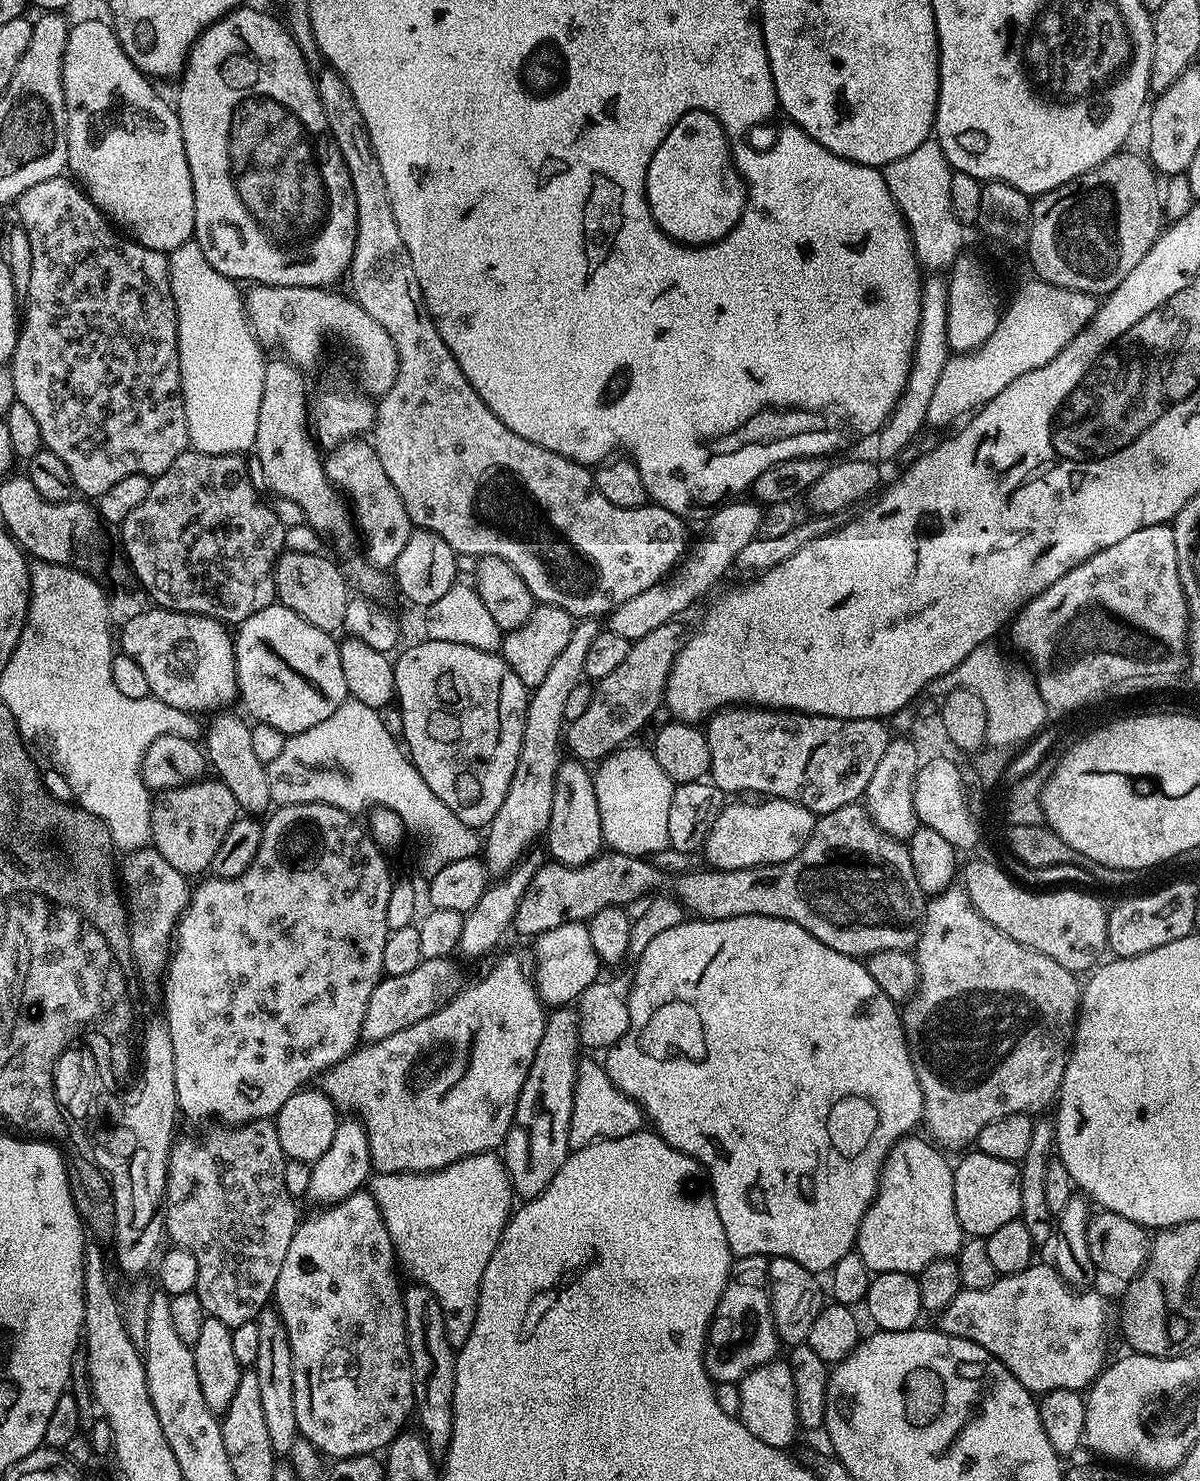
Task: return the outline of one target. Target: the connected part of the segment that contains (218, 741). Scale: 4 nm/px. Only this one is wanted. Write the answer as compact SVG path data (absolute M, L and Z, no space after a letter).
M221 711L215 713L206 724L204 730L204 749L207 761L216 770L215 775L223 781L225 786L234 794L237 807L247 815L260 816L272 804L270 794L267 765L258 758L258 754L251 745L251 725L246 723L234 712Z

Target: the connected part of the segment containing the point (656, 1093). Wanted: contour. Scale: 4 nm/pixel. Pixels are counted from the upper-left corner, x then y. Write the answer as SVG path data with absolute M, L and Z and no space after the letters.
M773 916L685 919L651 939L649 946L642 950L630 980L633 988L626 992L630 1026L620 1041L607 1049L605 1056L608 1057L602 1060L610 1082L640 1105L651 1127L666 1143L704 1165L733 1257L781 1256L798 1262L798 1266L806 1266L806 1270L814 1274L827 1273L838 1258L855 1249L860 1223L876 1199L876 1187L880 1185L880 1172L889 1150L924 1119L922 1088L918 1086L918 1074L914 1074L904 1037L901 1009L886 998L886 990L870 978L867 963L838 950L830 950L830 946L818 942L818 938L802 930L802 926Z

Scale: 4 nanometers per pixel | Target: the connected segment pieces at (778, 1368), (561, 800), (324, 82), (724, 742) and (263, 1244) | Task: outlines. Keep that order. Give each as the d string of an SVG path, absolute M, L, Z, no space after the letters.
M783 1359L771 1360L768 1364L750 1370L739 1380L740 1414L739 1419L754 1434L754 1438L762 1438L766 1446L774 1446L785 1450L791 1449L796 1436L798 1421L792 1398L794 1374L788 1369Z
M567 759L556 773L554 803L548 831L544 835L549 856L555 863L582 865L599 855L604 846L601 815L598 814L595 777L583 761Z
M324 66L316 76L316 89L318 98L322 102L322 110L326 110L326 122L330 126L330 134L346 162L350 182L354 186L356 241L350 269L350 280L352 276L350 292L360 303L362 310L366 310L366 314L370 314L370 318L374 318L374 322L378 322L378 326L382 326L382 330L386 330L386 334L390 334L390 338L394 342L394 350L398 350L398 374L390 388L375 401L376 420L370 429L370 443L375 448L382 467L386 470L386 475L390 477L390 482L394 482L398 494L402 494L402 502L406 502L406 514L410 514L413 525L425 532L438 533L461 557L493 556L502 558L502 562L510 562L510 566L514 566L514 570L518 570L522 582L526 582L533 601L558 606L569 612L573 618L600 618L603 612L611 613L622 602L634 598L634 594L642 594L642 590L650 590L655 584L665 579L685 555L690 544L688 528L683 524L685 521L670 510L651 502L639 504L637 508L614 506L614 502L602 498L602 494L596 488L593 473L585 465L576 464L573 460L567 460L562 454L546 450L542 446L514 434L514 430L510 430L504 425L494 414L494 410L490 410L490 406L486 406L486 402L482 402L482 398L476 393L474 386L470 386L466 374L462 374L462 366L458 366L458 362L454 362L454 354L450 354L446 342L442 342L442 334L438 334L438 326L432 321L432 315L428 313L428 308L424 304L422 290L418 286L418 278L414 274L414 262L410 262L410 250L406 250L406 242L402 242L402 233L398 231L398 222L394 222L394 210L390 206L386 178L382 178L382 166L378 166L378 158L372 149L366 122L362 118L362 110L358 110L358 102L354 102L354 94L350 94L350 86L346 86L346 82L331 66Z
M729 706L713 712L706 721L706 735L710 746L710 780L726 794L732 792L761 792L764 798L775 798L778 800L789 800L813 814L833 812L847 804L855 804L861 799L870 786L870 778L874 774L878 762L882 762L882 754L886 754L886 746L890 739L890 733L884 729L885 721L878 720L847 720L846 718L834 718L833 716L815 716L809 712L789 712L779 708L761 708L759 706Z
M271 1119L252 1120L248 1124L220 1126L217 1129L213 1136L208 1136L205 1140L177 1139L173 1143L172 1152L168 1155L168 1194L162 1211L167 1239L169 1241L172 1239L171 1243L175 1247L184 1248L190 1254L194 1254L194 1262L198 1262L198 1282L195 1292L201 1300L205 1313L218 1318L218 1322L226 1322L226 1326L233 1329L243 1324L253 1323L260 1315L260 1311L273 1299L278 1273L282 1271L282 1262L286 1258L286 1250L290 1250L290 1242L296 1233L298 1200L290 1194L290 1190L286 1190L286 1178L284 1177L286 1157L282 1150L282 1142L278 1142L278 1130Z

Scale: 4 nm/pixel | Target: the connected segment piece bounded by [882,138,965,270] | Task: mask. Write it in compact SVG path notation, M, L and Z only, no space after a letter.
M929 138L922 142L922 146L918 146L918 150L910 150L910 154L885 164L882 171L886 186L908 226L908 235L912 237L912 249L916 252L917 261L925 269L932 268L928 270L948 270L965 247L965 229L960 220L954 218L954 210L950 206L953 169L949 168L940 145L935 139Z

